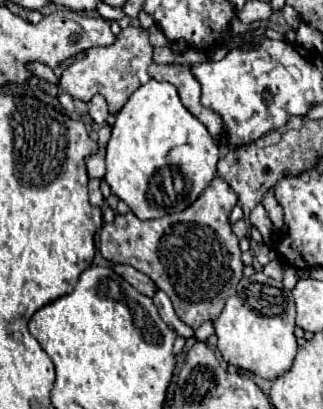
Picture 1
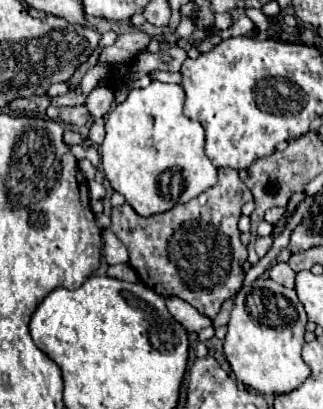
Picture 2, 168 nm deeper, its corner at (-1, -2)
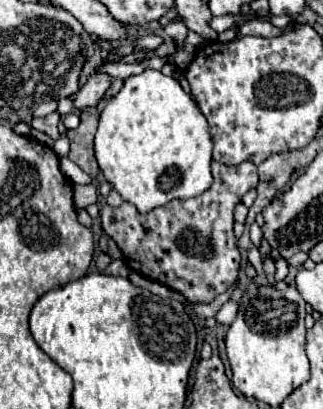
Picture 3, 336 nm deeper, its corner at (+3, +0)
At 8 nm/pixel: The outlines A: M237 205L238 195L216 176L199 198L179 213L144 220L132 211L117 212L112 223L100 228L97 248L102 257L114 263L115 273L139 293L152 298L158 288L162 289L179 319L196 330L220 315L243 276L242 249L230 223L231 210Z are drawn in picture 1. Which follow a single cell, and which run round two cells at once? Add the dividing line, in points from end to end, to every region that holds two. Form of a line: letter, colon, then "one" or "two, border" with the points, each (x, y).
A: two, border (114, 264), (131, 264), (143, 272), (157, 288)

